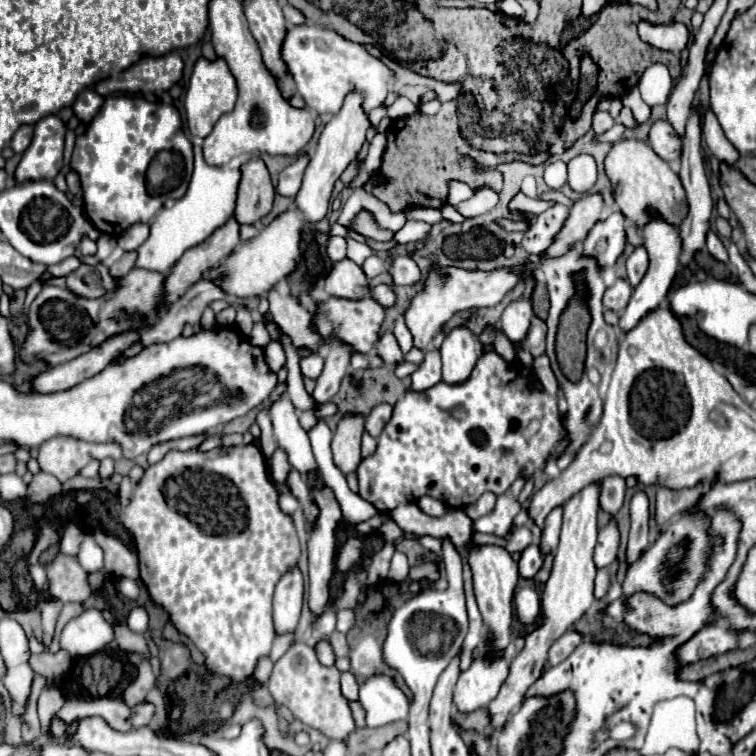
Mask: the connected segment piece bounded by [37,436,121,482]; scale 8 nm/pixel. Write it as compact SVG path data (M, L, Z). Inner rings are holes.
M55 436L53 440L41 444L37 460L43 472L49 472L65 482L91 460L103 460L107 456L113 460L121 458L121 446L113 442L93 444L71 436Z

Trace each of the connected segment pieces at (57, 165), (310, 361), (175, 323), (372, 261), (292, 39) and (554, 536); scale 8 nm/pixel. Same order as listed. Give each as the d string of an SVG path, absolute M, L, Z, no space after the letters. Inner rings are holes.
M45 116L35 124L31 146L25 150L15 180L53 180L63 168L65 124L59 116Z
M309 354L309 356L305 356L305 358L301 358L301 372L307 376L307 378L311 378L311 380L317 380L319 378L319 374L321 374L321 370L323 370L323 358L319 356L319 354Z
M199 280L197 284L193 284L185 296L181 296L181 300L175 300L169 308L169 312L161 318L161 322L143 332L139 336L139 340L135 340L125 352L121 352L121 356L115 358L123 360L125 356L137 356L137 352L141 352L141 348L147 348L149 344L159 344L159 342L169 342L173 338L177 338L183 332L185 324L197 324L201 320L203 310L221 298L229 298L223 290L219 290L215 284L211 284L209 280Z
M373 254L373 256L369 256L365 262L363 262L363 272L367 274L367 278L373 278L373 276L377 276L379 272L383 272L385 270L385 260L381 258L381 256L377 256L377 254Z
M291 26L287 30L281 56L293 72L297 90L305 104L317 114L337 114L349 92L359 92L363 96L363 108L369 112L385 102L389 82L395 76L393 70L379 58L371 56L363 44L345 40L337 32L321 26Z
M557 506L549 512L545 518L545 524L541 528L541 540L539 540L539 550L543 556L555 552L559 544L559 532L561 532L561 522L563 522L563 506Z

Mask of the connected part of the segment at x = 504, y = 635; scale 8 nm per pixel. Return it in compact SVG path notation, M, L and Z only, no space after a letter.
M479 546L479 548L467 548L467 550L469 550L469 564L473 570L477 606L483 616L485 640L489 644L485 662L489 662L495 656L503 656L509 646L509 626L513 620L513 590L519 582L519 572L511 554L501 546Z

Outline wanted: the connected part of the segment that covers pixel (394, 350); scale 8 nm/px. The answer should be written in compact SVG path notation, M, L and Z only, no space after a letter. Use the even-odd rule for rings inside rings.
M385 332L379 338L379 342L375 344L375 354L381 356L385 366L397 366L403 362L403 352L401 352L401 348L391 332Z

